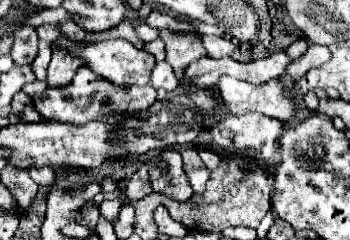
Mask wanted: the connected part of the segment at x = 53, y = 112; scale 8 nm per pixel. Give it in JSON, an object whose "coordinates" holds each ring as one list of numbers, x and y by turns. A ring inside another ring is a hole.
{"coordinates":[[80,67,74,81,68,83,68,87,60,89,46,89,42,95,34,97,34,107,38,113,48,121,60,121,60,123,74,123,84,125,88,121,106,119,110,115,118,113,134,113,140,109,148,109,156,101,156,89,146,87,116,87,104,77,96,75,90,67]]}

